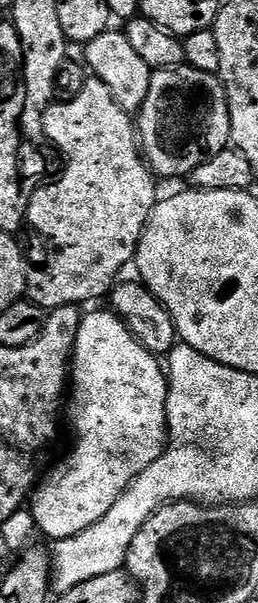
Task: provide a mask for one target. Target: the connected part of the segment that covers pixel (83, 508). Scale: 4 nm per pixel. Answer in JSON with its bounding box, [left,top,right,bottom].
[30,310,170,541]

